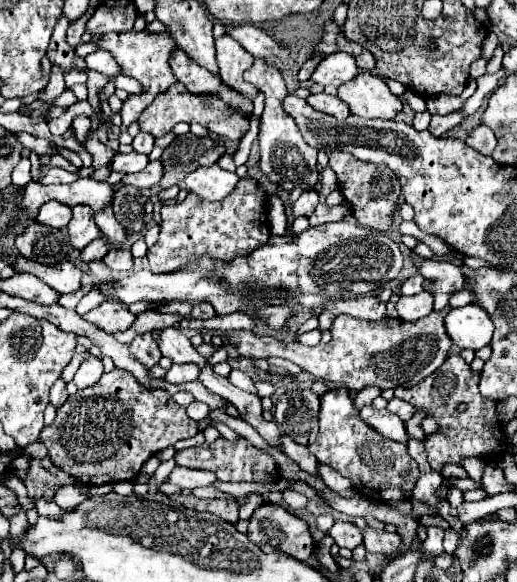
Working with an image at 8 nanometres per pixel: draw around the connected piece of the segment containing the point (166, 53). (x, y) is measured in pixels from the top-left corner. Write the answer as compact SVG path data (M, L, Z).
M124 31L124 33L110 33L110 35L104 35L102 41L98 41L98 47L100 49L106 49L112 53L112 57L118 61L118 65L122 67L124 75L128 77L134 77L138 79L146 93L142 95L130 95L126 101L124 101L124 107L122 107L122 123L128 127L132 121L136 121L140 117L140 113L150 105L150 101L166 91L170 85L176 83L176 77L170 69L170 59L172 59L172 53L178 49L178 45L174 43L172 35L168 31L162 31L162 33L150 33L150 31Z

